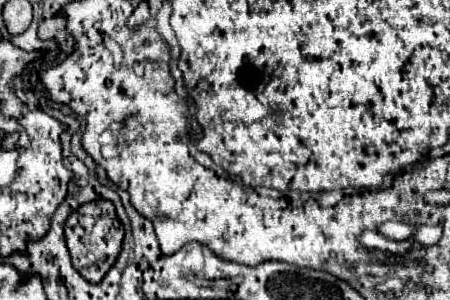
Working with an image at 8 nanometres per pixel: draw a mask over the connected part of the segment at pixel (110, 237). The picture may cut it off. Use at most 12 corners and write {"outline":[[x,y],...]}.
{"outline":[[104,199],[66,219],[72,265],[100,283],[120,253],[124,227]]}

